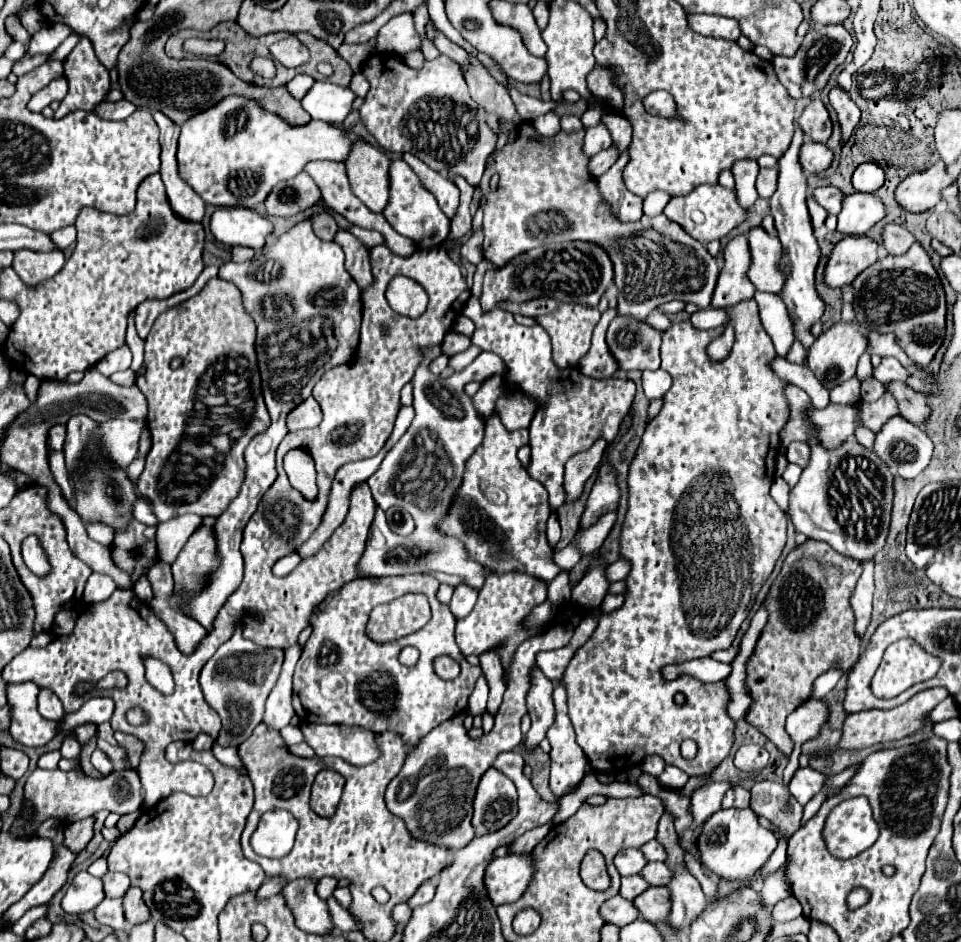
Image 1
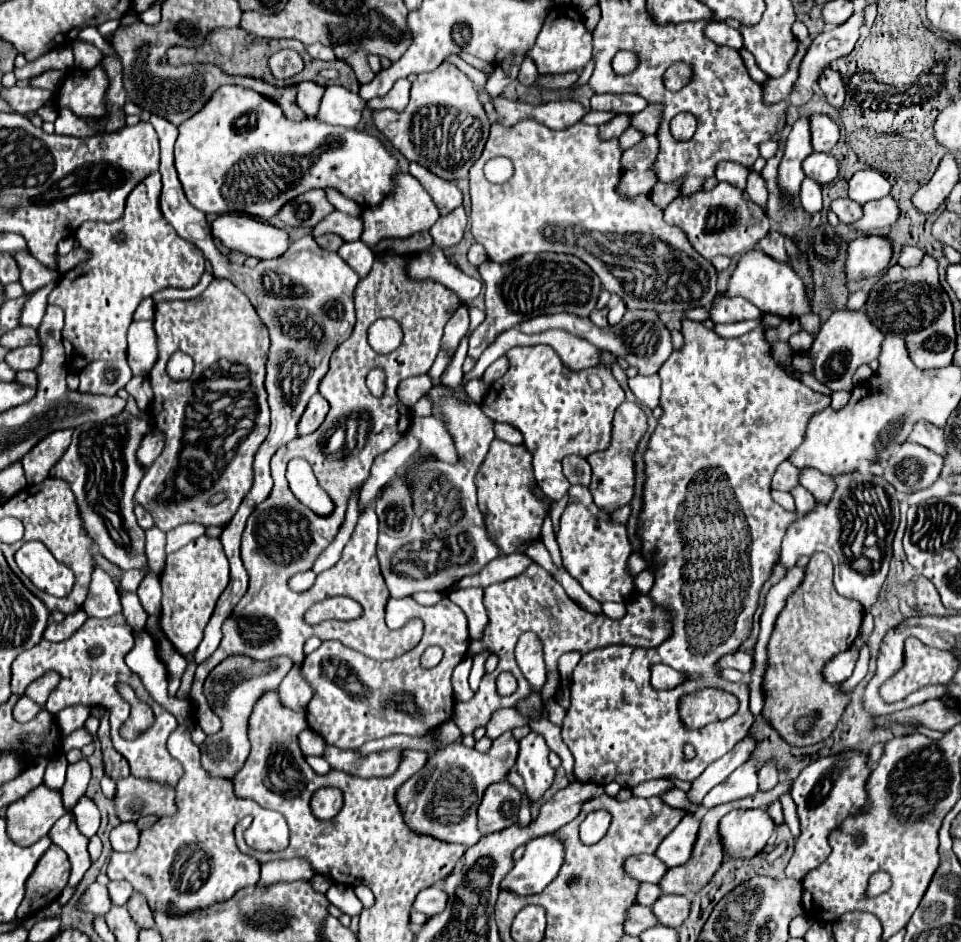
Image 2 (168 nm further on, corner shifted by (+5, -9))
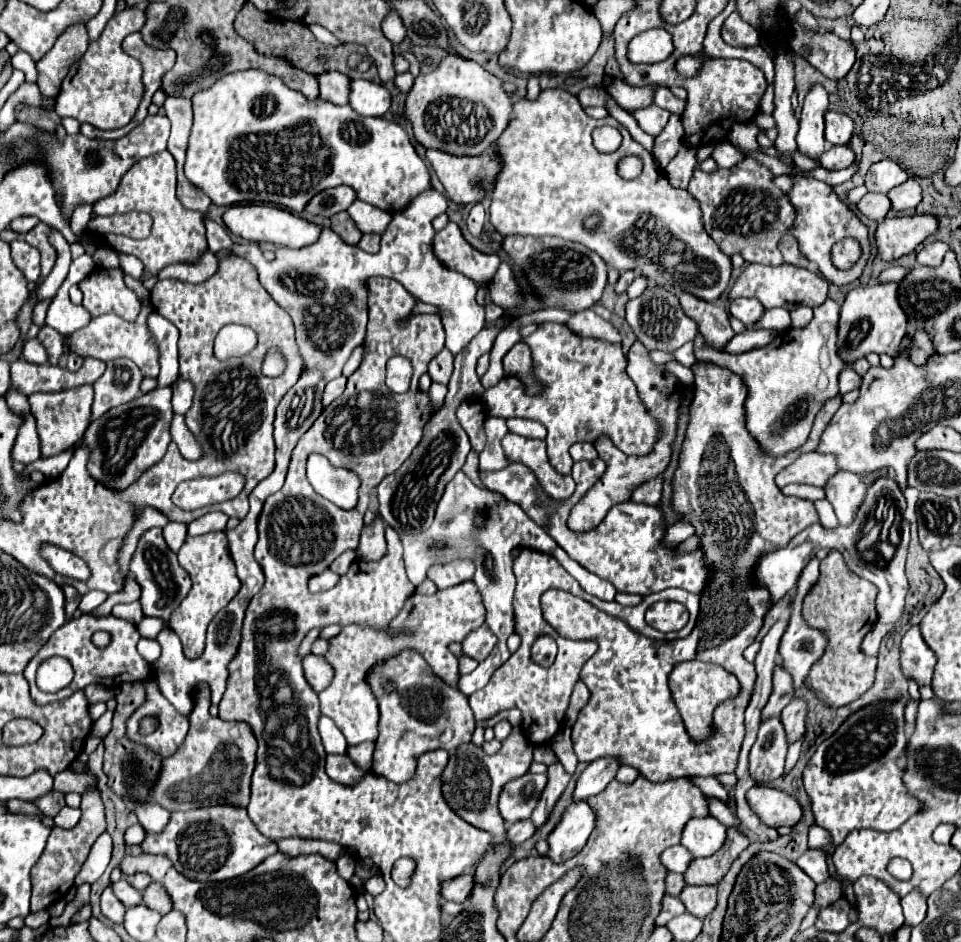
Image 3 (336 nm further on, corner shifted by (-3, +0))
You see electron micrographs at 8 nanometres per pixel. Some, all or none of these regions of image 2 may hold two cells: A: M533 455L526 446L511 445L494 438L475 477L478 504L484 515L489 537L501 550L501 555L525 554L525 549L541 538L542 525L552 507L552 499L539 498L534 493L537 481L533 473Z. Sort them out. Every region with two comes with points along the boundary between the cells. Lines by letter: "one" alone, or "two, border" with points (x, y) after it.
A: one

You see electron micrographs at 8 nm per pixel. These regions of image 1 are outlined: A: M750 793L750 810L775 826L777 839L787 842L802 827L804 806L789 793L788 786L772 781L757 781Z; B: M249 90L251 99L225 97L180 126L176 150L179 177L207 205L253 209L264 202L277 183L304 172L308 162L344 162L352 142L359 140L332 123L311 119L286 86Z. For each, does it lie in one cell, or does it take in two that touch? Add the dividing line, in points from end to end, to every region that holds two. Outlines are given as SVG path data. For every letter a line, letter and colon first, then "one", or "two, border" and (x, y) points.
A: one
B: two, border (251, 99), (264, 109), (275, 112), (294, 126), (306, 123), (311, 119)

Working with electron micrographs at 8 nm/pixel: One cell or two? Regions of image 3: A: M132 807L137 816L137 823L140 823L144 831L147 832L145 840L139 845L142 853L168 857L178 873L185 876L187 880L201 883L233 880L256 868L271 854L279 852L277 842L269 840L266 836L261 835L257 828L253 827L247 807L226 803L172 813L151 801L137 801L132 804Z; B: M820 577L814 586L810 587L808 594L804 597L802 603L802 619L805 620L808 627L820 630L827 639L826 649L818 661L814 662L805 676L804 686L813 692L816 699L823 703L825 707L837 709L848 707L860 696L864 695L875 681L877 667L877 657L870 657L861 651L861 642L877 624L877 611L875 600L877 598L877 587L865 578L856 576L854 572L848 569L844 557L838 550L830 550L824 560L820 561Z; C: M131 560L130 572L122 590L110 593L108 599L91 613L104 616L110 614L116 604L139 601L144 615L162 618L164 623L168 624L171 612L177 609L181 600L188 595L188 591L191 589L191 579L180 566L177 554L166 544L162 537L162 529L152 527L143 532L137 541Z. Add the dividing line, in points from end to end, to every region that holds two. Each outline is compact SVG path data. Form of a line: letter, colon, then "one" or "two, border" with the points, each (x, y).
A: two, border (171, 813), (163, 828), (157, 832), (147, 834)
B: one
C: two, border (129, 575), (141, 587), (139, 600)

